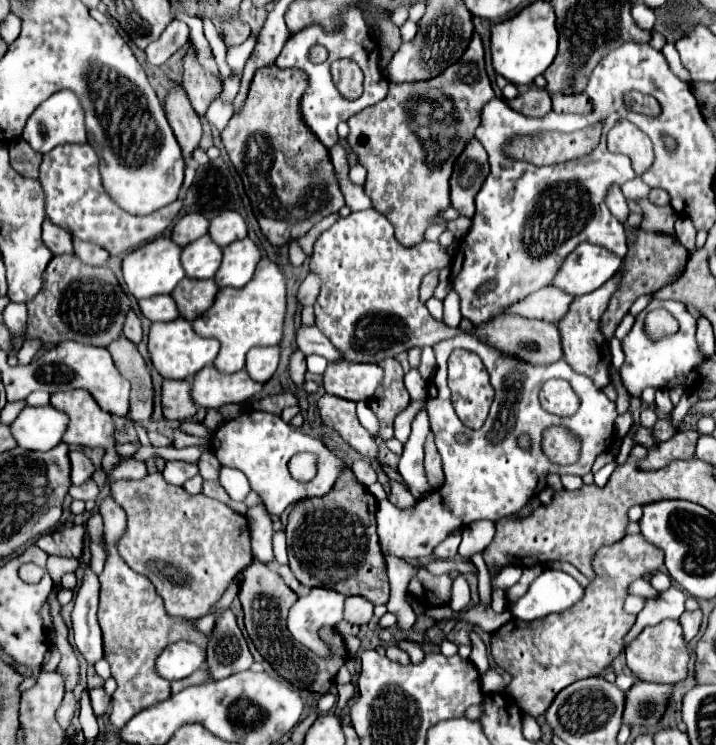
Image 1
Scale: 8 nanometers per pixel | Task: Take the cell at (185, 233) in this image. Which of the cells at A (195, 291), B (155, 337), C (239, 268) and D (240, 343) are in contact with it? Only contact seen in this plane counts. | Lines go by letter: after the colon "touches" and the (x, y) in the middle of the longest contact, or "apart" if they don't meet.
A: apart
B: apart
C: apart
D: apart

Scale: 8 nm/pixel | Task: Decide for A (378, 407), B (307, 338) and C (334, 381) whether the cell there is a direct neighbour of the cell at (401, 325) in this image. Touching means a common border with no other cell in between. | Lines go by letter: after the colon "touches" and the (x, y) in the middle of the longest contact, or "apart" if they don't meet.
A: touches (385, 358)
B: touches (329, 340)
C: touches (358, 362)

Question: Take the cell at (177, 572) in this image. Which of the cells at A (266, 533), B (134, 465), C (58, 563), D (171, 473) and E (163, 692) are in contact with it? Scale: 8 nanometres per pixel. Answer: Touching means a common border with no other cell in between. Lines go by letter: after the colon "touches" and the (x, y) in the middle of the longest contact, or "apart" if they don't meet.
A: touches (250, 536)
B: touches (129, 479)
C: apart
D: touches (169, 482)
E: touches (140, 573)

